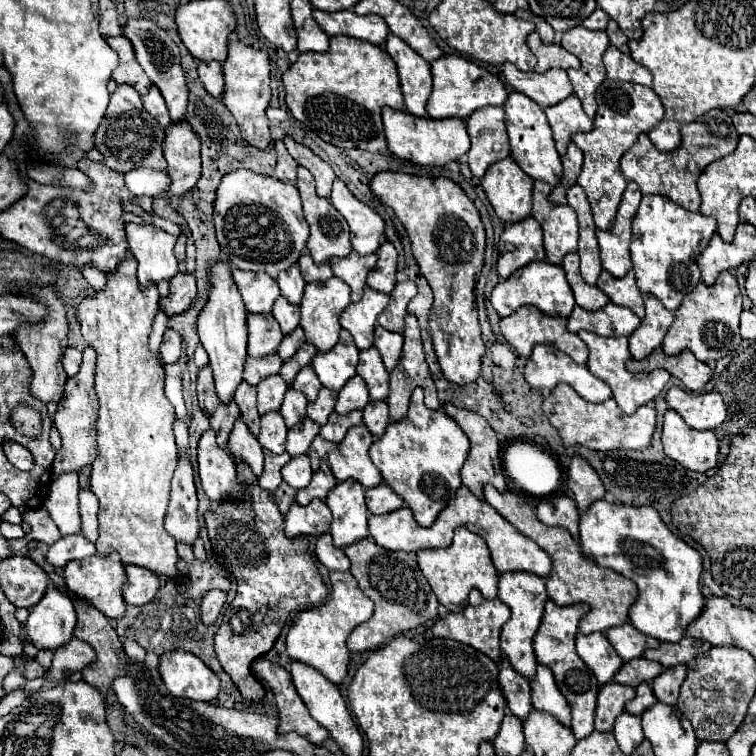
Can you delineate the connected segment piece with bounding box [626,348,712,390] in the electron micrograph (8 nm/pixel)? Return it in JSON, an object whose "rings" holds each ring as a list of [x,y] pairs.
{"rings":[[[656,348],[644,360],[630,358],[626,362],[628,372],[650,372],[654,368],[664,368],[672,376],[676,376],[688,390],[702,390],[706,382],[712,378],[712,370],[708,364],[700,362],[690,350],[678,356],[666,356],[662,348]]]}

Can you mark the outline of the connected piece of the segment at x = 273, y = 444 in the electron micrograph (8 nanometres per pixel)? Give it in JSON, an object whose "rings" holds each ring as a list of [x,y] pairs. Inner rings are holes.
{"rings":[[[268,412],[266,416],[262,416],[260,426],[262,428],[260,428],[258,442],[262,444],[262,448],[268,448],[274,454],[282,454],[284,446],[286,446],[288,428],[286,428],[280,412]]]}

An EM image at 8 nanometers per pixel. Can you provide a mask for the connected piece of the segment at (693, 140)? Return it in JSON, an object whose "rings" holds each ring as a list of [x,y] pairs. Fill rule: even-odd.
{"rings":[[[714,108],[714,110],[706,112],[704,116],[700,116],[700,120],[684,124],[680,128],[680,132],[682,132],[682,144],[674,152],[656,150],[652,146],[648,134],[640,134],[638,142],[622,156],[620,168],[622,168],[624,178],[636,182],[644,196],[660,194],[660,196],[666,196],[666,198],[674,200],[682,208],[694,212],[694,210],[700,208],[698,176],[702,174],[702,170],[710,162],[728,156],[736,148],[738,132],[736,132],[728,112],[724,112],[720,108]]]}

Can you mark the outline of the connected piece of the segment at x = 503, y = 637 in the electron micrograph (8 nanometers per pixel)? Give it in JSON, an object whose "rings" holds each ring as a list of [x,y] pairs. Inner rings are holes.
{"rings":[[[504,572],[504,574],[500,574],[500,582],[498,582],[498,598],[504,604],[508,604],[508,608],[512,610],[512,618],[502,626],[502,632],[500,632],[500,648],[506,654],[512,668],[518,674],[522,674],[524,678],[532,680],[534,672],[538,668],[538,662],[534,658],[532,638],[540,626],[540,620],[544,614],[544,604],[548,600],[544,578],[530,574],[530,572]]]}

